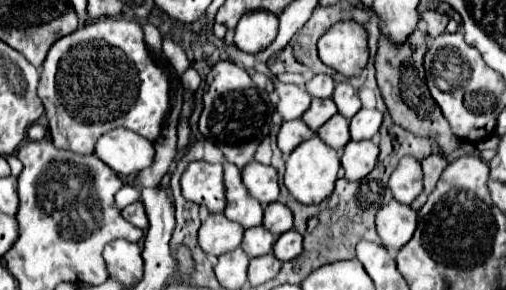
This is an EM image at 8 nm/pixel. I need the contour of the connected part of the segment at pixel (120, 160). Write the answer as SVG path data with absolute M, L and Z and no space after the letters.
M114 129L102 135L96 143L96 155L118 175L138 175L154 163L154 145L142 135Z

